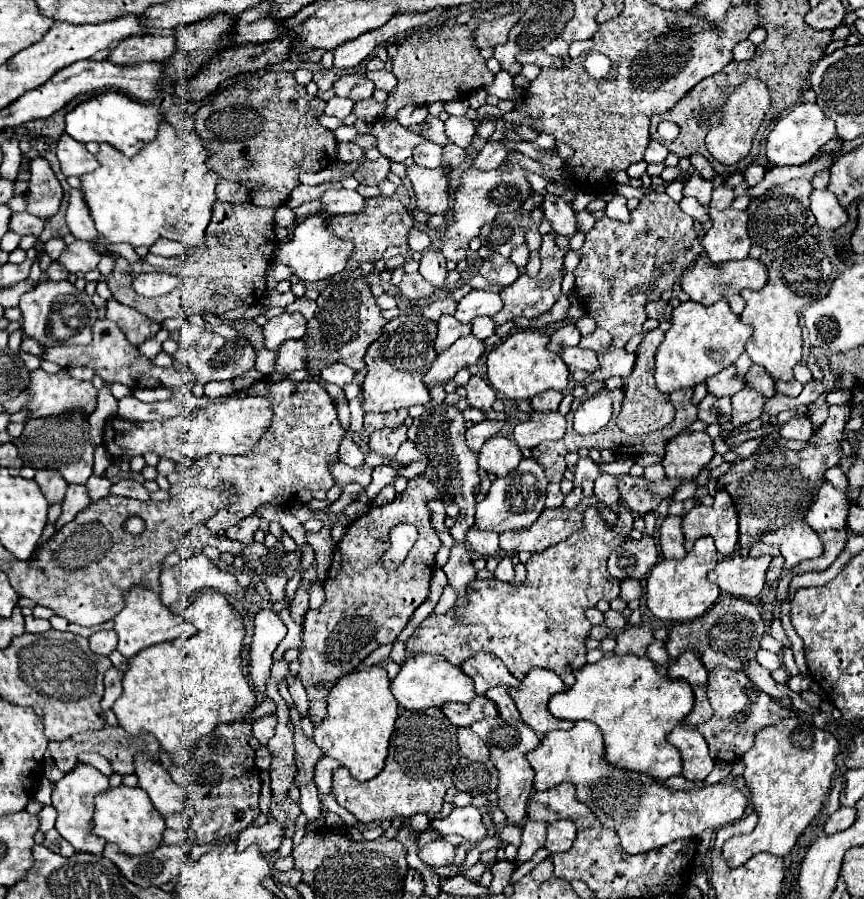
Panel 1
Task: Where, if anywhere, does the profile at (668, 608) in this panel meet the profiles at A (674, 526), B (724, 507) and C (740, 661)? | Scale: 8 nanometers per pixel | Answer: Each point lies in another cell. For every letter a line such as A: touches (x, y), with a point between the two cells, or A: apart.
A: touches (676, 558)
B: touches (702, 537)
C: touches (697, 618)

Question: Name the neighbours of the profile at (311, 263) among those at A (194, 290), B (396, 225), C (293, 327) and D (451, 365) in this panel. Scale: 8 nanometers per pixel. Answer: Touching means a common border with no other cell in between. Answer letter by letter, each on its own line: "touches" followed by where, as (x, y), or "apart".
A: touches (274, 252)
B: touches (339, 236)
C: apart
D: apart

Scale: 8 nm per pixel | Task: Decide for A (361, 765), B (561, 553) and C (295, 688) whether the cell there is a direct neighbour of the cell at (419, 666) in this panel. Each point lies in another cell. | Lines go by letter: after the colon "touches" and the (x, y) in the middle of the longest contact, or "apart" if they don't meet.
A: touches (394, 696)
B: touches (439, 655)
C: apart

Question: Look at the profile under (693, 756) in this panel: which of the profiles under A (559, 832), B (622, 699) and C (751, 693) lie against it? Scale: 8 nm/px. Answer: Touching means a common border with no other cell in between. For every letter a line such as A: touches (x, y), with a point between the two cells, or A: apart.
A: apart
B: touches (675, 746)
C: touches (707, 744)

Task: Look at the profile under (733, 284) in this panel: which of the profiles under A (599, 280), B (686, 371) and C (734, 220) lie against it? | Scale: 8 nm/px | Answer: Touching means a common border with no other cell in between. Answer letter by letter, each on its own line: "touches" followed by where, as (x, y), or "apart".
A: touches (689, 267)
B: touches (715, 302)
C: touches (724, 261)

